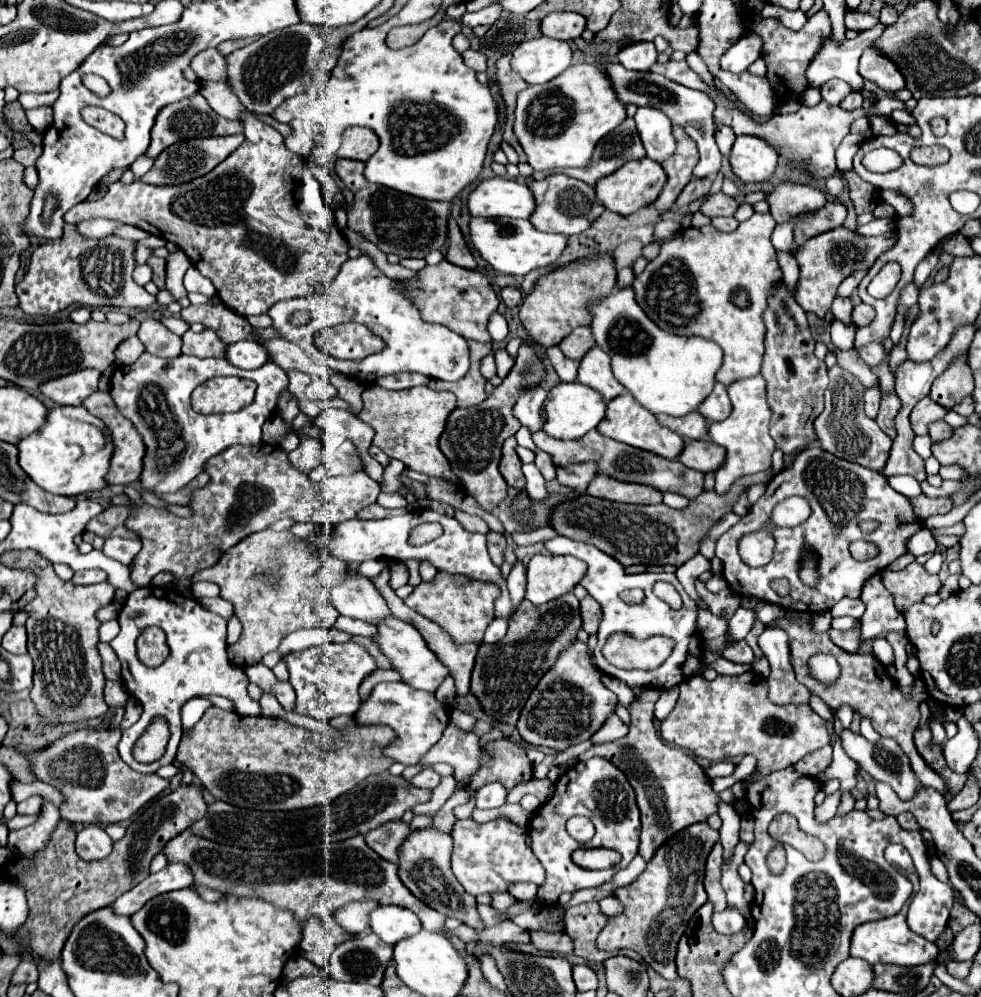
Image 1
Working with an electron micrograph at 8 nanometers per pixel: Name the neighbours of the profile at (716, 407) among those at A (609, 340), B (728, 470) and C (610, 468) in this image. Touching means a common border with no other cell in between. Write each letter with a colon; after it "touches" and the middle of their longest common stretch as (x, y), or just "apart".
A: touches (707, 396)
B: touches (730, 411)
C: apart

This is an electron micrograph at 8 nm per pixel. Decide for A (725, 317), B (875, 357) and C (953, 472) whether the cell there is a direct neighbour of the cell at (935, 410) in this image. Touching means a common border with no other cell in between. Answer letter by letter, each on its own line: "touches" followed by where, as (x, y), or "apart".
A: apart
B: apart
C: apart

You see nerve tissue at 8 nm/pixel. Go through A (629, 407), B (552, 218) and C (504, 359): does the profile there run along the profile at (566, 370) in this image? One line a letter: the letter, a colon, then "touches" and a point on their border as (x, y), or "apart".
A: apart
B: apart
C: apart

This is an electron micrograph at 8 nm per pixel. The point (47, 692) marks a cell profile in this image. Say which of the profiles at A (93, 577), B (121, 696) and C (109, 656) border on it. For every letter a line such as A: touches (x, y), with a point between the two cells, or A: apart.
A: touches (87, 584)
B: touches (103, 695)
C: touches (101, 660)

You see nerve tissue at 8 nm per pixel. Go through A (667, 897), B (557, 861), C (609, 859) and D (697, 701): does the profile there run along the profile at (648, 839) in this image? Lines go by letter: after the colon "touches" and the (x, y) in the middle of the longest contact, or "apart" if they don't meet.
A: touches (674, 835)
B: touches (621, 773)
C: apart
D: touches (679, 747)

